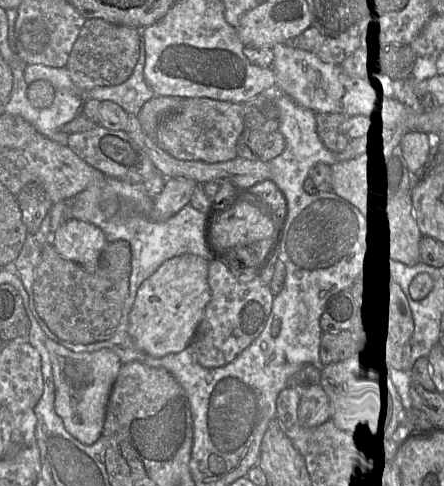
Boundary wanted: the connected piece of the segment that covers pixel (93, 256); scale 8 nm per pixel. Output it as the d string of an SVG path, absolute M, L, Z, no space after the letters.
M67 218L52 234L52 245L58 254L89 273L97 271L107 243L99 227L76 218Z

